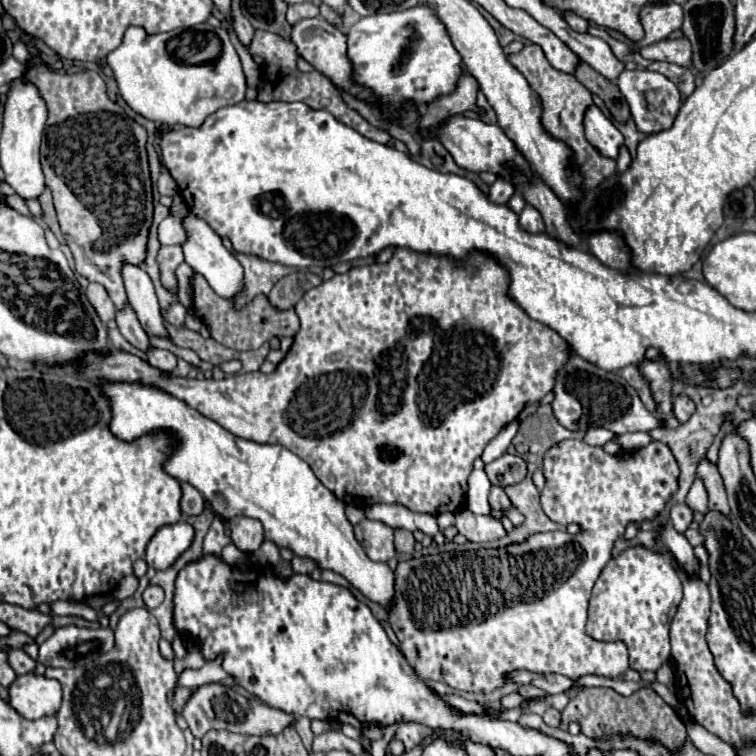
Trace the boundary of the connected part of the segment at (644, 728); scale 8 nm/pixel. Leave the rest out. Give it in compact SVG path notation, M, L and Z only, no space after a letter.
M584 688L572 694L570 704L562 711L560 728L567 730L571 722L580 722L580 728L590 738L604 738L614 732L630 732L640 738L656 738L670 750L676 750L686 740L686 726L678 718L678 714L652 690L640 688L632 696L620 696L610 688Z

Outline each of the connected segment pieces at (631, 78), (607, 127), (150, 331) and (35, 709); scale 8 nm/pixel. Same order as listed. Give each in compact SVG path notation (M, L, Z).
M624 70L618 76L616 84L630 104L632 118L634 118L638 130L642 130L646 134L654 134L654 132L660 132L660 130L666 130L672 126L682 100L680 100L678 88L666 76L662 76L658 72L650 72L650 70Z
M590 106L584 114L584 130L586 130L586 140L606 158L616 160L620 148L624 146L624 136L620 130L596 108Z
M126 264L122 268L122 278L124 278L130 306L134 308L144 332L148 336L158 336L158 338L168 340L166 322L164 322L164 316L162 316L150 276L144 272L144 268Z
M24 674L18 676L12 686L8 686L10 706L26 720L38 720L42 716L54 714L60 708L62 690L58 680L46 676Z

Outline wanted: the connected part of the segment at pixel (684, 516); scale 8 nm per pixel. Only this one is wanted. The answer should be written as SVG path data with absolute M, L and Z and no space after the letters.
M676 504L670 510L670 520L672 520L674 530L680 532L680 534L684 534L690 528L690 524L694 522L694 512L686 504Z

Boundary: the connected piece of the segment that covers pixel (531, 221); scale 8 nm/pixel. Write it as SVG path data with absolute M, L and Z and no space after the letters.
M526 204L526 208L524 208L522 214L520 214L520 226L522 226L524 230L532 232L532 234L546 230L540 212L538 212L534 206L530 206L530 204Z

